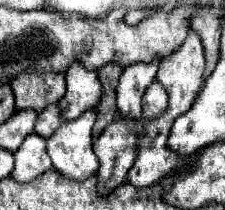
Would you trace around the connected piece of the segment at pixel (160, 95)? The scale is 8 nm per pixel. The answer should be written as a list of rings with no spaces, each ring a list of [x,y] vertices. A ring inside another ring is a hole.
[[[154,80],[146,88],[144,98],[142,98],[142,118],[146,118],[146,120],[156,118],[164,108],[166,108],[166,92],[162,90],[160,82]]]

